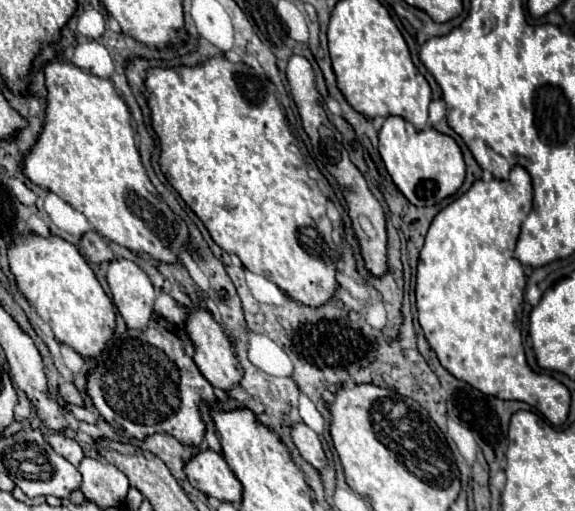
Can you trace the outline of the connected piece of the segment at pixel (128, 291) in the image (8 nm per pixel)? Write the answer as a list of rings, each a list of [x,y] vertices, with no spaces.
[[[114,260],[108,266],[108,286],[126,326],[146,330],[156,300],[154,286],[146,272],[130,260]]]

